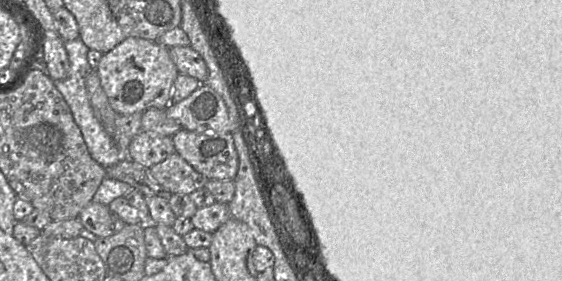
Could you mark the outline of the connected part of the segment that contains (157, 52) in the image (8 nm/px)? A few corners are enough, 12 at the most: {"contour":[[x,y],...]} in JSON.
{"contour":[[125,37],[96,72],[117,114],[170,104],[179,72],[157,41]]}

